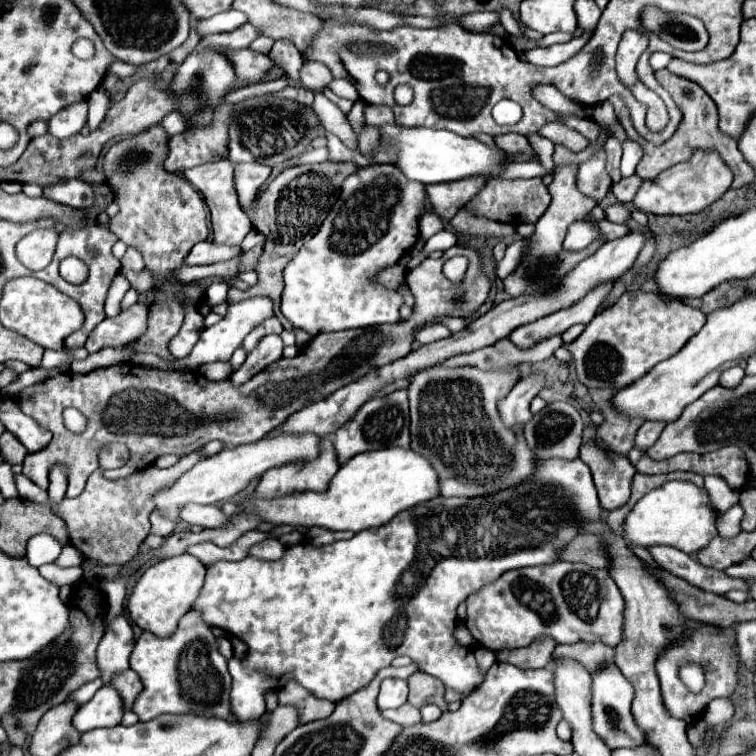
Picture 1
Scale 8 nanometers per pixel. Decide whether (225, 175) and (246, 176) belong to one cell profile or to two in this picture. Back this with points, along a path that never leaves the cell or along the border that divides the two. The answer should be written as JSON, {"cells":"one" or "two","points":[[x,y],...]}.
{"cells":"two","points":[[238,163],[238,166],[236,167],[236,189],[238,192],[238,199],[241,208],[248,215],[250,215]]}

